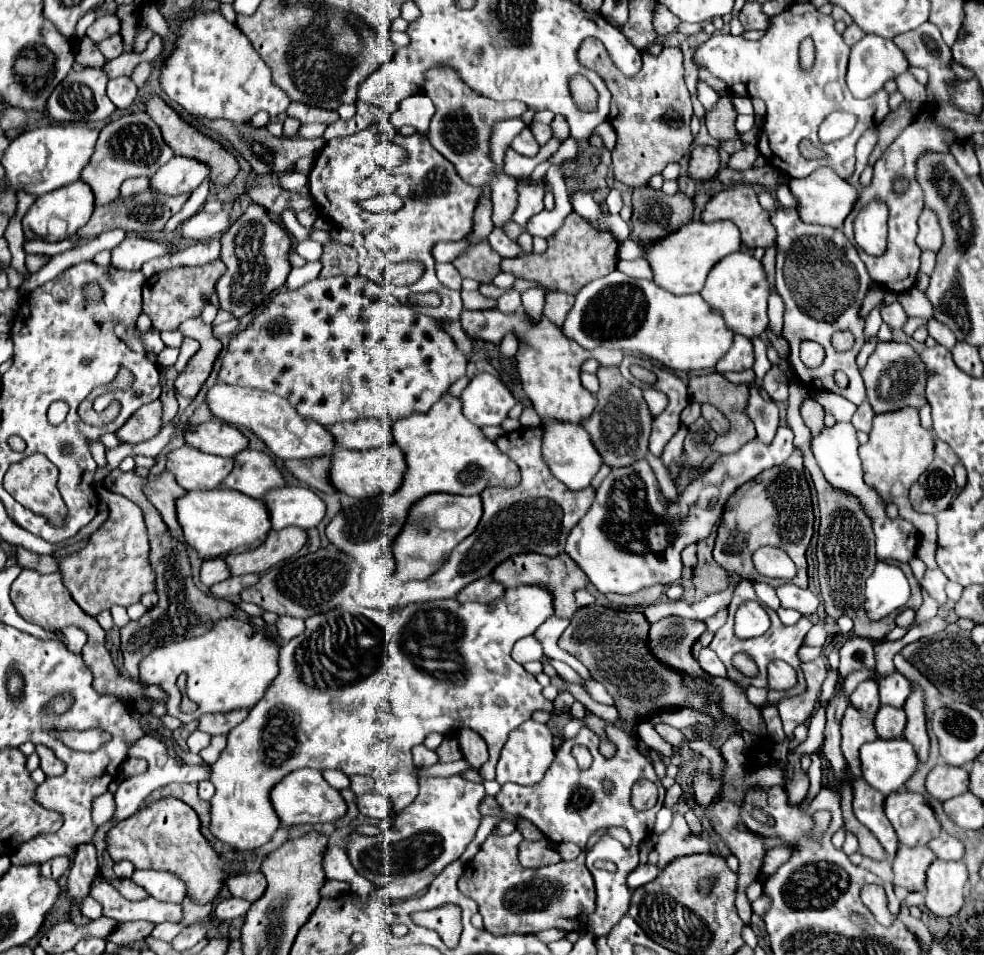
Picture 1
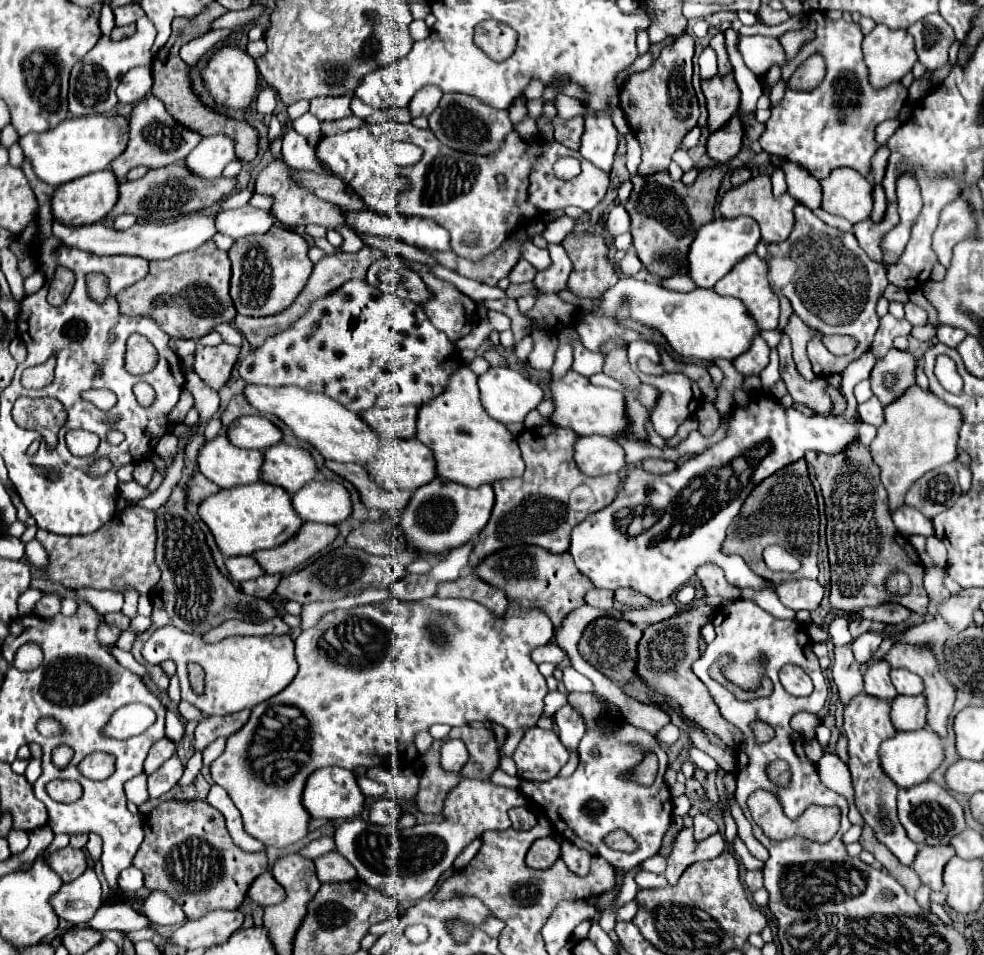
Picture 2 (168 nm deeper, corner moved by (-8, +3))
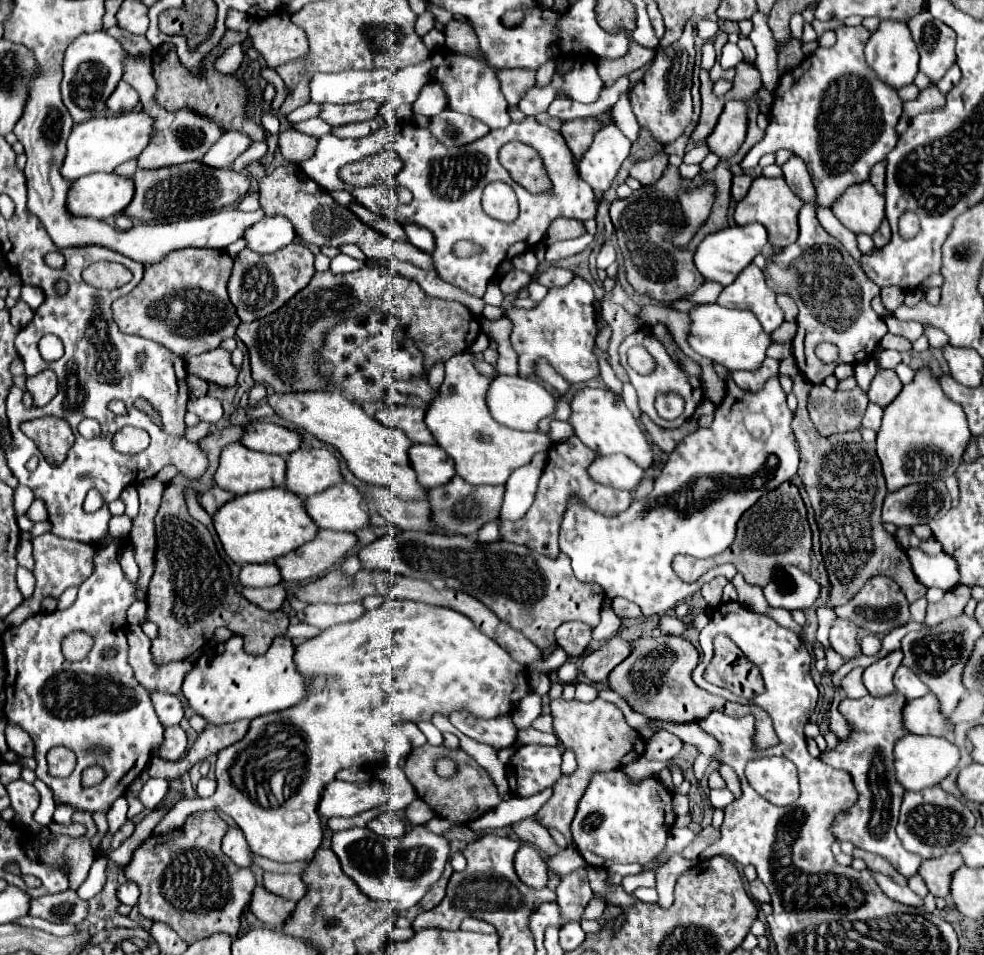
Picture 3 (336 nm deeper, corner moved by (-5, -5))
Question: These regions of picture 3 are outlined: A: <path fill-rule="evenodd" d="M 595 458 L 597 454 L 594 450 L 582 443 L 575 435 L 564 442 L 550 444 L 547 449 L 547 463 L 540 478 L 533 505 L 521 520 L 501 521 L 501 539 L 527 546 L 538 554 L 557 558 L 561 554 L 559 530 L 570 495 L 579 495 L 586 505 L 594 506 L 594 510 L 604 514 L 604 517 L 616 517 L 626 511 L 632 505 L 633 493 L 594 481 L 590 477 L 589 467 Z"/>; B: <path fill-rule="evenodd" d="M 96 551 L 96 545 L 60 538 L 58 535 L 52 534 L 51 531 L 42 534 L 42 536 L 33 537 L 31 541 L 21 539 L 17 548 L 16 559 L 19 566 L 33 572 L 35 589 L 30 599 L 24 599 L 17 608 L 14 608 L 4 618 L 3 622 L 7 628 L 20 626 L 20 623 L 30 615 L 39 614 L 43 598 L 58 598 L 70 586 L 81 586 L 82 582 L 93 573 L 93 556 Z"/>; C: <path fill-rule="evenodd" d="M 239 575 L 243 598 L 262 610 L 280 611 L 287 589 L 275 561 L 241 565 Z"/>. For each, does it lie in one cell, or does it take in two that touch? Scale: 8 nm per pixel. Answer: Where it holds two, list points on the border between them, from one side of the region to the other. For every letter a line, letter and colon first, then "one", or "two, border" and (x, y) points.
A: one
B: two, border (31, 541), (32, 557), (34, 560), (33, 571)
C: two, border (283, 583), (279, 582), (269, 586), (244, 587)

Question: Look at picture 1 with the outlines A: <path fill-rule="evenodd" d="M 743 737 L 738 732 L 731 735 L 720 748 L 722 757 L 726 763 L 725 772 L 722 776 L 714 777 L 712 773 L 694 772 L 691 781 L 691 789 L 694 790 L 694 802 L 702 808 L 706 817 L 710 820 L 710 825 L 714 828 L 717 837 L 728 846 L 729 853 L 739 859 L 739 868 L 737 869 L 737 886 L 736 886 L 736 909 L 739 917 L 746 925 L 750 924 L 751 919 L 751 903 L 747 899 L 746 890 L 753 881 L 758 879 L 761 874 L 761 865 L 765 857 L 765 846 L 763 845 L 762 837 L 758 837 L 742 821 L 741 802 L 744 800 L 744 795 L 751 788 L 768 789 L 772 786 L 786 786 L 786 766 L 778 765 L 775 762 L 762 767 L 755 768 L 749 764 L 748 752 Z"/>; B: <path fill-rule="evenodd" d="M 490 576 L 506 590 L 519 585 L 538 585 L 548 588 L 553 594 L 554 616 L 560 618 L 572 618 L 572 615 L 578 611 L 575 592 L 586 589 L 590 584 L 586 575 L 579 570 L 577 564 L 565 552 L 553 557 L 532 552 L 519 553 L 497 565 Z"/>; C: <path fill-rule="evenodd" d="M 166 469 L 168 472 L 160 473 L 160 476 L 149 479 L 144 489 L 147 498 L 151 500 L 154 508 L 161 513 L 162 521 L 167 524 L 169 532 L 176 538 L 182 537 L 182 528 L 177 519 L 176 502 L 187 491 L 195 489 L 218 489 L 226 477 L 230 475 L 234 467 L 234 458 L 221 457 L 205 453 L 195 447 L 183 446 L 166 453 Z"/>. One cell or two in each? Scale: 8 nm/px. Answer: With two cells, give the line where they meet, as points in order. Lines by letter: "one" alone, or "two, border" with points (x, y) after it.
A: one
B: one
C: two, border (169, 471), (176, 481), (186, 491)

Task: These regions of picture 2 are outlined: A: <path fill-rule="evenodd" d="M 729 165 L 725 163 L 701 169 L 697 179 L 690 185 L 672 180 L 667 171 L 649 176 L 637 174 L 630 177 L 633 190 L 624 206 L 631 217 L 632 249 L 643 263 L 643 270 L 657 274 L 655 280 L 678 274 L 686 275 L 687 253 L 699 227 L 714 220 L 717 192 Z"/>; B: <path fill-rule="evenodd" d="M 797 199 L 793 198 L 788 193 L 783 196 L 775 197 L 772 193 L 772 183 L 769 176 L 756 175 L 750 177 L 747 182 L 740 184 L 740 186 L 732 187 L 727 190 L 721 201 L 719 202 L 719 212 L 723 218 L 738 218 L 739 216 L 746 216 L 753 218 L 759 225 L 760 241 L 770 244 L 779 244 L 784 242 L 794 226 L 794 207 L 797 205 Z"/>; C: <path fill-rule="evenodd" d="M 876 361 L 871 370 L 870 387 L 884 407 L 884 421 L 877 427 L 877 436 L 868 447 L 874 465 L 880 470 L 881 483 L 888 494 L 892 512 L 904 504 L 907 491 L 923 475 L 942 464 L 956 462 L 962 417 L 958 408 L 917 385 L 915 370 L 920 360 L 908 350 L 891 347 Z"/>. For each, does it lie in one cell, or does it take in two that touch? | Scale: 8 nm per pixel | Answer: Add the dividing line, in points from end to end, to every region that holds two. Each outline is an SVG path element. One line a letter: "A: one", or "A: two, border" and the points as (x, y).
A: one
B: one
C: two, border (916, 385), (909, 387), (899, 397), (884, 407)

